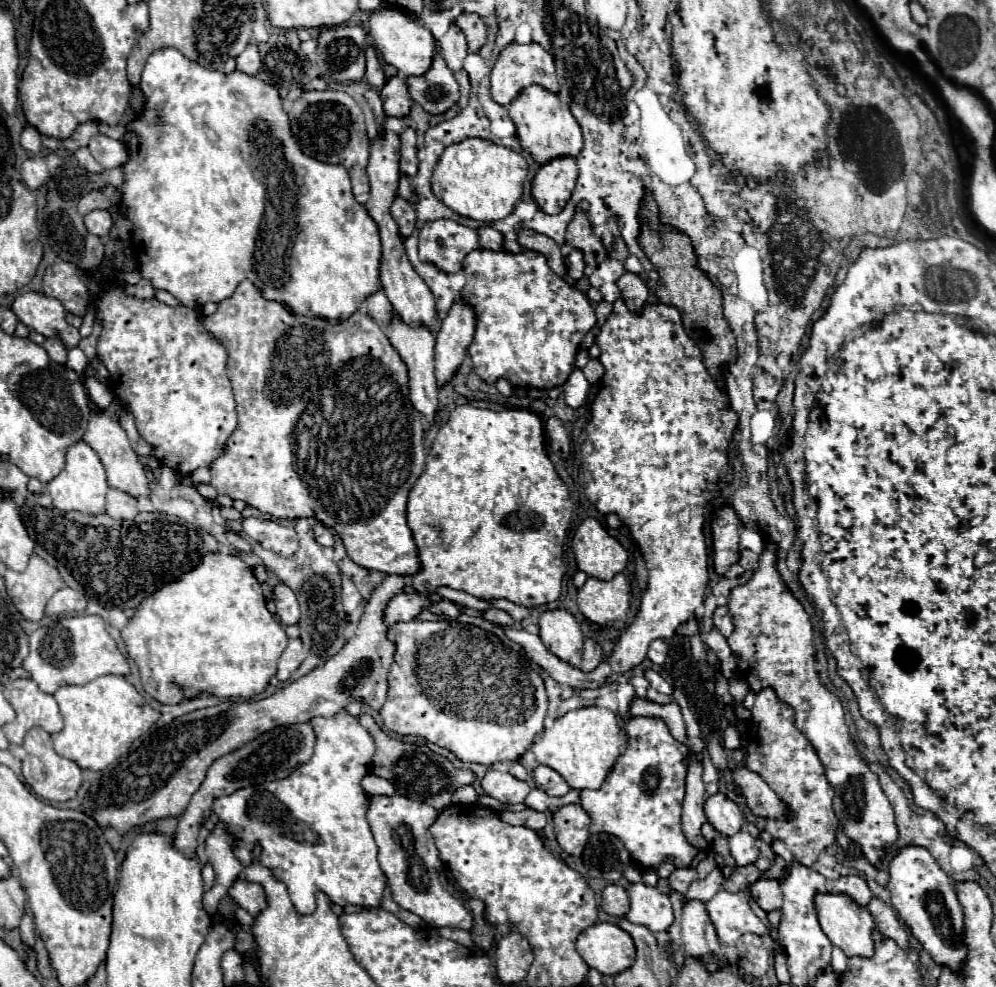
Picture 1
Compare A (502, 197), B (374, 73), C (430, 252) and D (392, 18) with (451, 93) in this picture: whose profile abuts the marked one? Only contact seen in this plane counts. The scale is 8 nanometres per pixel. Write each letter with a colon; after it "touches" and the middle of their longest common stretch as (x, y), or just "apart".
A: apart
B: apart
C: apart
D: touches (427, 70)

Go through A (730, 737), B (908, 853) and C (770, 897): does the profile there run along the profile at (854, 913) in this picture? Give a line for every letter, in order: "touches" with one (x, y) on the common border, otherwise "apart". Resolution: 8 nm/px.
A: apart
B: apart
C: apart

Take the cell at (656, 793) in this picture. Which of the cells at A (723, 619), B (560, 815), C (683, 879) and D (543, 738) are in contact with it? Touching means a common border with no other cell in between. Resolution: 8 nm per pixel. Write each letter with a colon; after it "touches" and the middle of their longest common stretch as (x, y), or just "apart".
A: apart
B: touches (588, 816)
C: touches (684, 867)
D: touches (614, 761)

